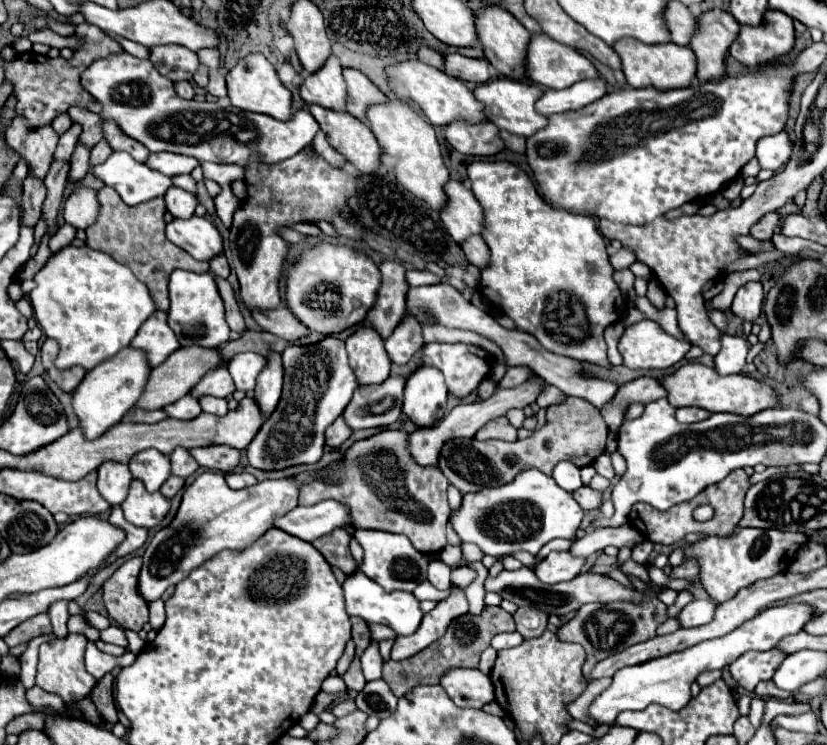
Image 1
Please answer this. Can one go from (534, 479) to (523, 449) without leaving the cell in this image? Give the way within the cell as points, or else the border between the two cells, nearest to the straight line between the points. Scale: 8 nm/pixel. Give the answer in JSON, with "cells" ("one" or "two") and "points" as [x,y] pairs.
{"cells":"two","points":[[481,491],[486,488],[500,487],[502,484],[510,483],[515,480],[519,473],[529,469],[539,469],[545,475],[552,476]]}

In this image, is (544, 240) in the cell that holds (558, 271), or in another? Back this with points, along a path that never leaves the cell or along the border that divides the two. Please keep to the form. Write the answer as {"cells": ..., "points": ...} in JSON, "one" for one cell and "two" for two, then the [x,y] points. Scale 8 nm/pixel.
{"cells":"one","points":[[556,256]]}

